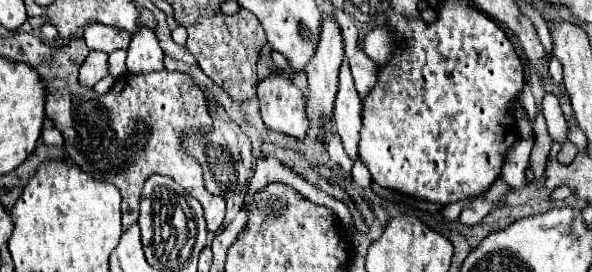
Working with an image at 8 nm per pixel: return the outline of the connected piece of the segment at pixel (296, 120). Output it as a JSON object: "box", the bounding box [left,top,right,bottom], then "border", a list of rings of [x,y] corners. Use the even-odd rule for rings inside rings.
{"box":[256,76,308,140],"border":[[[268,76],[258,82],[256,96],[264,124],[280,134],[304,140],[308,120],[304,116],[304,94],[288,76]]]}

